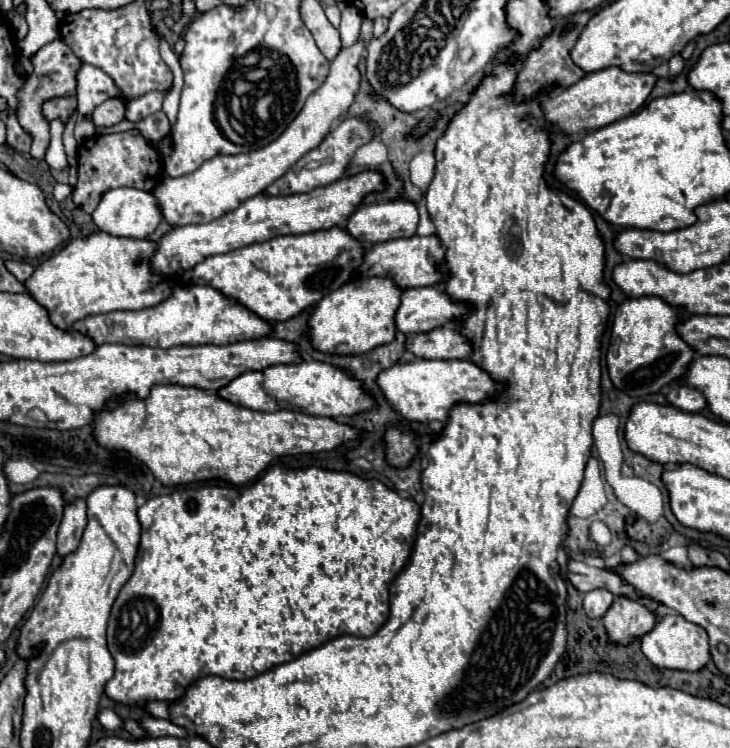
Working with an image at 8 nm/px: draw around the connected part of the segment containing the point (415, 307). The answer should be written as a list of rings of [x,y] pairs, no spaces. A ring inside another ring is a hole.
[[[440,287],[404,289],[400,307],[396,309],[396,329],[410,333],[426,333],[452,321],[452,317],[464,317],[466,305],[454,303]]]

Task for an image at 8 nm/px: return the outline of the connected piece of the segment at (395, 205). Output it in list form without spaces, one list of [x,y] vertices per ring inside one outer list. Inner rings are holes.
[[[386,201],[358,207],[346,223],[346,231],[364,245],[398,237],[412,237],[418,227],[418,209],[412,201]]]

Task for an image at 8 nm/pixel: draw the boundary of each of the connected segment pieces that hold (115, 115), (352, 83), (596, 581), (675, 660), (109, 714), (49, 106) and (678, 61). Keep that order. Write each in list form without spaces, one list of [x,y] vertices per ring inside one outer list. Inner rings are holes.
[[[118,97],[104,101],[102,105],[98,105],[94,109],[92,123],[96,127],[112,127],[112,125],[120,123],[122,121],[122,105],[124,105],[124,101],[120,101]]]
[[[364,19],[360,41],[348,49],[340,49],[338,57],[330,65],[330,73],[326,81],[314,91],[314,95],[308,97],[304,109],[298,113],[298,117],[286,127],[286,131],[276,141],[250,153],[216,155],[204,161],[202,167],[196,169],[194,173],[188,173],[176,179],[164,177],[152,191],[158,201],[162,219],[172,227],[214,221],[222,217],[224,213],[234,211],[246,199],[262,193],[270,183],[280,179],[302,155],[318,147],[320,141],[326,137],[326,133],[332,129],[332,125],[354,103],[354,95],[360,87],[360,71],[356,65],[360,57],[364,55],[370,39],[372,39],[372,21]]]
[[[570,559],[566,563],[566,567],[562,569],[562,573],[580,593],[588,593],[592,589],[608,589],[612,595],[620,595],[620,597],[624,595],[624,597],[636,599],[642,605],[646,605],[652,613],[658,613],[660,603],[650,597],[642,597],[630,583],[624,583],[616,571],[590,567],[590,565],[582,563],[580,559]]]
[[[664,615],[658,619],[656,627],[646,633],[642,639],[644,655],[656,665],[664,669],[678,669],[678,671],[700,671],[710,661],[708,649],[708,635],[700,625],[686,621],[682,615]]]
[[[102,709],[100,715],[98,715],[98,721],[104,729],[110,729],[110,731],[122,729],[122,719],[112,709]]]
[[[62,97],[62,99],[52,99],[44,103],[44,115],[48,119],[62,119],[64,123],[68,121],[68,115],[76,109],[76,97]]]
[[[680,54],[674,55],[668,61],[668,66],[669,66],[669,76],[671,76],[670,79],[673,80],[683,72],[684,60]]]

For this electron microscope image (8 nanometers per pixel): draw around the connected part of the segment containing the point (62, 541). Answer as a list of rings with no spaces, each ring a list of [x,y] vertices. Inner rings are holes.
[[[86,501],[68,503],[64,509],[62,523],[58,527],[58,543],[56,543],[58,551],[56,553],[60,557],[74,553],[74,549],[80,543],[84,527],[86,527]]]

